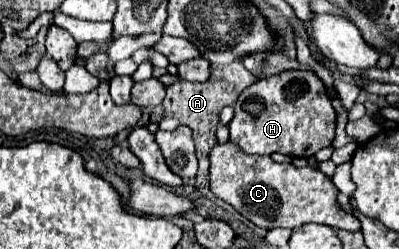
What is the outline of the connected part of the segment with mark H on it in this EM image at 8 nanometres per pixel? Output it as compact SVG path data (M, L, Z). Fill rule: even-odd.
M292 69L258 79L254 85L244 89L234 103L234 119L228 129L230 141L244 153L282 153L308 159L320 149L332 145L336 133L336 111L324 83L314 71Z

